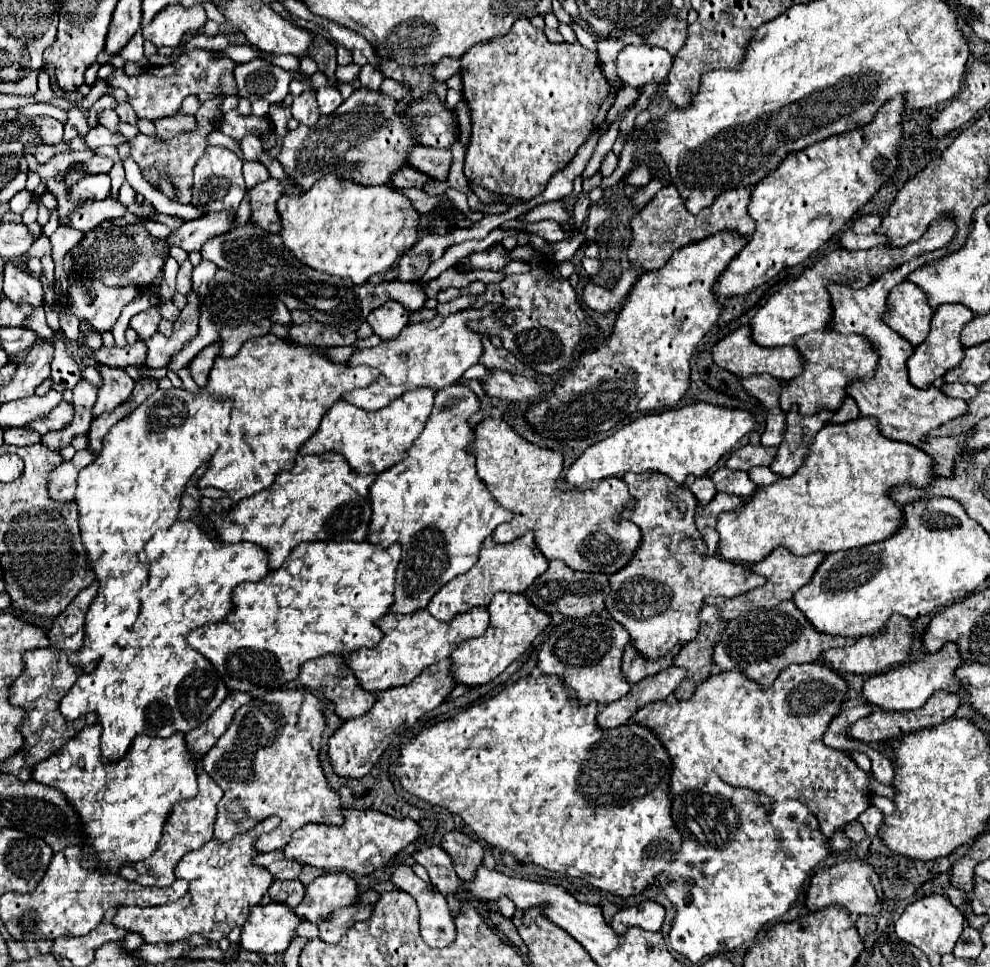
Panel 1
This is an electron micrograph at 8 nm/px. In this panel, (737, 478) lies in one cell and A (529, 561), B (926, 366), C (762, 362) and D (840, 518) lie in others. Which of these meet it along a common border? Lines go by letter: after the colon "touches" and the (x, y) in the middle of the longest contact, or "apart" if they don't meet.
A: apart
B: apart
C: apart
D: touches (752, 494)

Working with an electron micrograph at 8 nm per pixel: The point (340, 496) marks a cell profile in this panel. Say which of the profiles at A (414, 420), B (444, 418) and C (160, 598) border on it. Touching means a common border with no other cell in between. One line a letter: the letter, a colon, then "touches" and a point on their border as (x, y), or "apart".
A: touches (343, 458)
B: touches (370, 505)
C: touches (235, 542)

